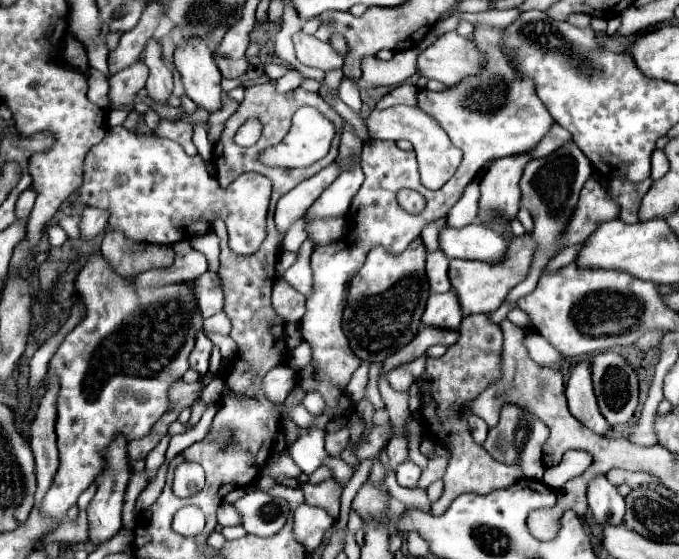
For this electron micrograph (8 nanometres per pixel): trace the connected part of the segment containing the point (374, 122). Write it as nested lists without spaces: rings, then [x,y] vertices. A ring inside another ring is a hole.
[[[396,105],[388,109],[374,109],[372,115],[366,119],[370,125],[370,135],[374,139],[406,139],[412,143],[416,155],[418,155],[418,165],[420,165],[420,175],[422,175],[422,185],[428,189],[440,189],[458,169],[462,161],[462,151],[454,147],[446,135],[446,131],[438,125],[438,121],[433,119],[418,106]],[[386,119],[396,131],[386,131]]]

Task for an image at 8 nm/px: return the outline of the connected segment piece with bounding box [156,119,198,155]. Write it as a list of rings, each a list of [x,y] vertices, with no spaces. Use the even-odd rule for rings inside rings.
[[[162,119],[158,129],[156,129],[156,135],[162,135],[166,139],[174,139],[176,143],[180,143],[184,147],[184,151],[188,155],[196,155],[196,147],[192,143],[192,125],[186,123],[186,121],[166,121]]]

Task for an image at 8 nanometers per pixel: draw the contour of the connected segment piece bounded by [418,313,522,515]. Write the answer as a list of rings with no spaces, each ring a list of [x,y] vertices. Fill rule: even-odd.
[[[468,315],[462,319],[458,329],[458,341],[450,345],[442,357],[428,357],[426,371],[418,379],[422,391],[422,425],[450,451],[450,465],[444,475],[444,495],[432,503],[434,515],[440,515],[440,511],[444,511],[444,507],[448,507],[452,499],[462,493],[474,491],[486,495],[498,487],[510,487],[510,483],[516,483],[522,477],[518,467],[498,463],[490,453],[484,451],[482,445],[476,445],[466,423],[466,417],[472,413],[468,403],[502,377],[502,341],[502,329],[498,323],[490,321],[490,315]]]

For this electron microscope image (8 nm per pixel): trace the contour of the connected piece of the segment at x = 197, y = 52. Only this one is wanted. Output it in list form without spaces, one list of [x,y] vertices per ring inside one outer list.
[[[186,39],[174,51],[174,65],[182,75],[186,95],[206,111],[220,109],[220,71],[214,63],[212,49],[204,39]]]

